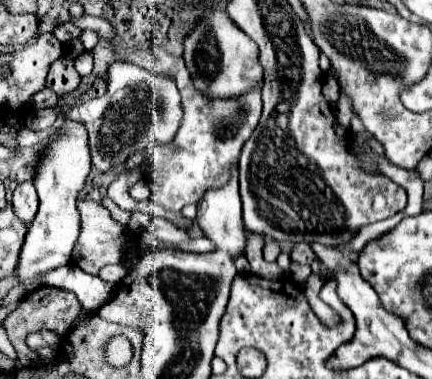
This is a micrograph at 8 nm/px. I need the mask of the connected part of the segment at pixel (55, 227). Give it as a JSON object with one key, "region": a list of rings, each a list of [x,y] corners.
{"region":[[[72,119],[64,121],[62,135],[54,139],[46,149],[34,177],[34,187],[40,197],[40,209],[28,227],[26,241],[22,245],[20,261],[16,267],[18,285],[24,289],[22,299],[32,291],[36,291],[38,287],[42,287],[42,279],[40,279],[42,275],[46,275],[52,269],[70,265],[72,249],[80,231],[80,215],[76,209],[76,199],[80,189],[84,187],[88,173],[90,173],[90,151],[88,151],[86,127]]]}

